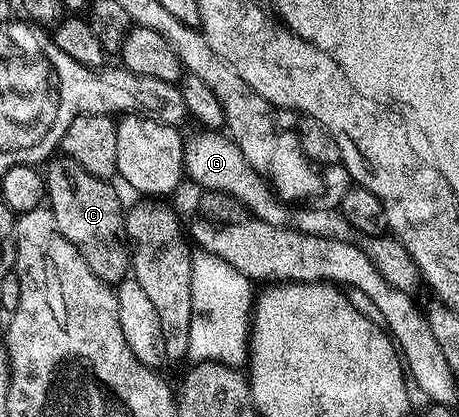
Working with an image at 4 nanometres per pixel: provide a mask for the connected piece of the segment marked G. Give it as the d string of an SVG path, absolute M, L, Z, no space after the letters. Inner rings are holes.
M200 131L193 141L189 140L185 144L184 171L201 185L201 190L221 189L226 195L234 195L234 199L241 201L255 220L270 223L270 227L296 229L300 233L319 237L337 237L340 241L352 241L357 236L356 229L346 223L339 208L300 209L304 207L289 207L281 201L270 188L269 182L261 174L255 173L250 163L246 163L242 151L232 142L231 137L221 132Z

